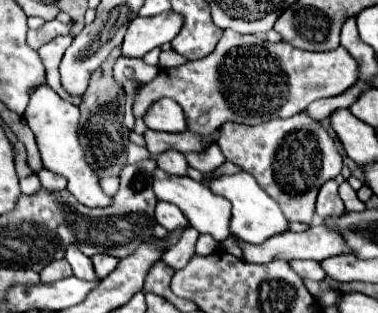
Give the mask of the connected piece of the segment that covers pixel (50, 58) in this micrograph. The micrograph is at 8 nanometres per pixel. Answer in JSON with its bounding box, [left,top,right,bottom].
[39,36,81,104]

